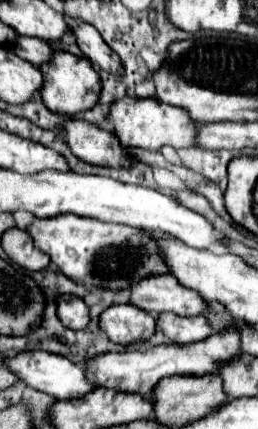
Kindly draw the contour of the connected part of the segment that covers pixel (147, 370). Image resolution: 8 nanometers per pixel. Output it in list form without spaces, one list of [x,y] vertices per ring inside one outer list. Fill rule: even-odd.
[[[228,329],[224,333],[214,333],[208,339],[190,343],[190,345],[158,345],[146,351],[134,349],[134,351],[124,351],[124,353],[100,353],[88,359],[88,363],[84,363],[84,373],[86,373],[86,379],[94,387],[148,395],[162,377],[214,373],[218,361],[228,361],[240,353],[242,351],[240,351],[238,333],[234,333],[234,329]]]

